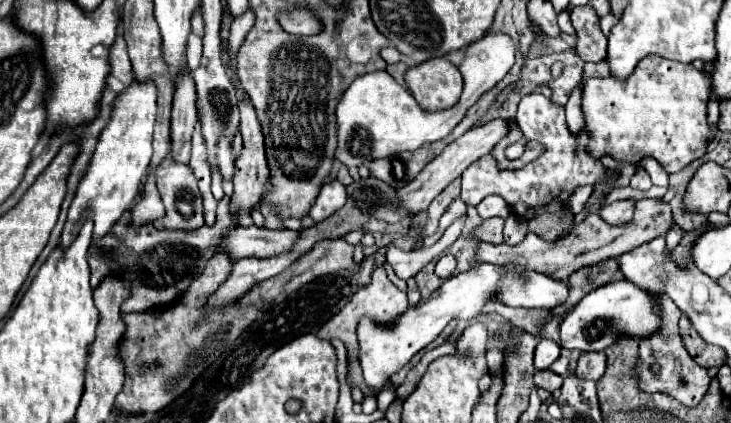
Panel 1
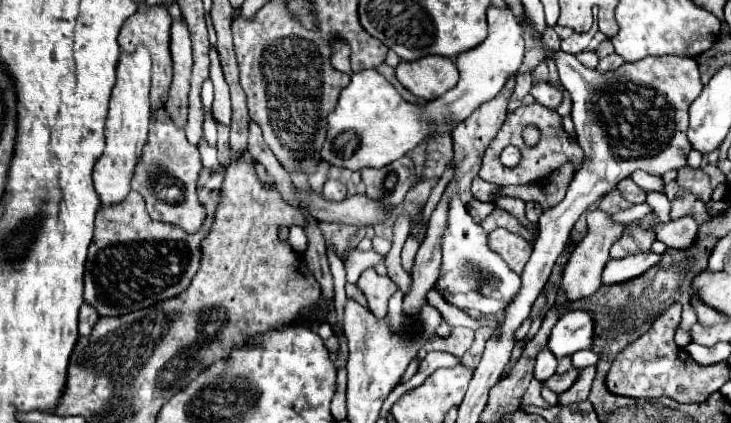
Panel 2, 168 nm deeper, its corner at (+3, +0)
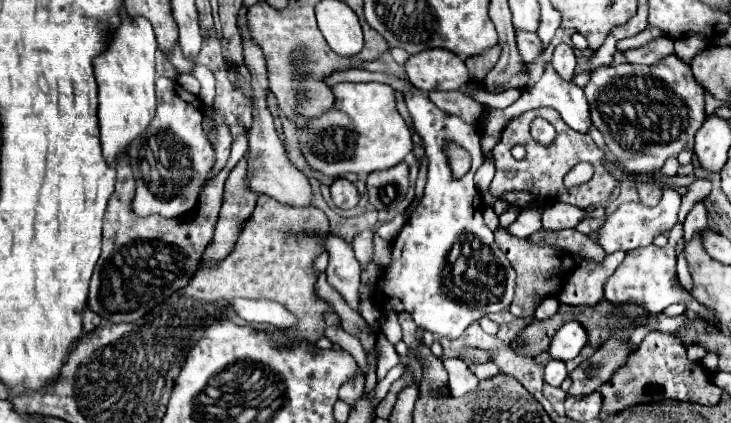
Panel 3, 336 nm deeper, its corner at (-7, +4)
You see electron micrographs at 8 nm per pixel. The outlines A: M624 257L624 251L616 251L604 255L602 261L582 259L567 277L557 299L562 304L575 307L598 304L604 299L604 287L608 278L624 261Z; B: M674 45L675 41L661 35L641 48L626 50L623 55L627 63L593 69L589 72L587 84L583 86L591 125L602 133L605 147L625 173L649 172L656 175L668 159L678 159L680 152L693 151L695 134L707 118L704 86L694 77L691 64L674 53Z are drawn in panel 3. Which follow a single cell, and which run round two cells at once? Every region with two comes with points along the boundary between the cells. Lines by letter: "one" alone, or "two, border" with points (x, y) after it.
A: one
B: two, border (673, 53), (664, 56), (656, 63), (627, 63)

